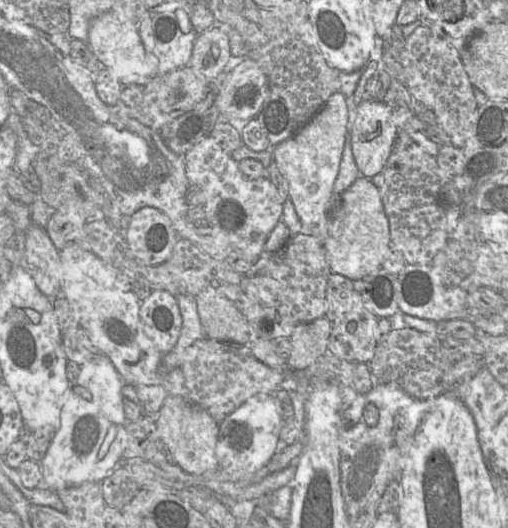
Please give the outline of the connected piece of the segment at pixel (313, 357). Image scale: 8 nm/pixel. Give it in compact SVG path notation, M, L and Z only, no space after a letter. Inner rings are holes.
M326 317L299 323L289 337L292 349L285 367L303 371L327 353L330 329L331 321Z

